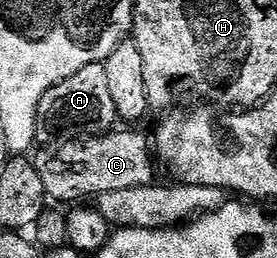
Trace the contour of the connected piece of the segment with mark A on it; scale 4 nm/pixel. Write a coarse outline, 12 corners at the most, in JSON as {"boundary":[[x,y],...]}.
{"boundary":[[105,63],[84,66],[40,98],[58,138],[115,131]]}

